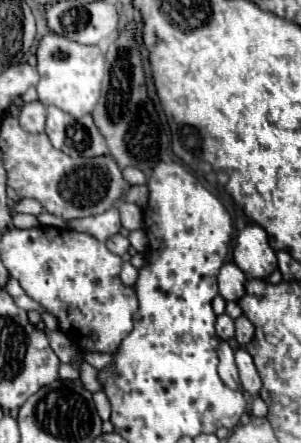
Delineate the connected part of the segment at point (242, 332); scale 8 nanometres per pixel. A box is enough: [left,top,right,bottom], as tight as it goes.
[236,317,254,345]

